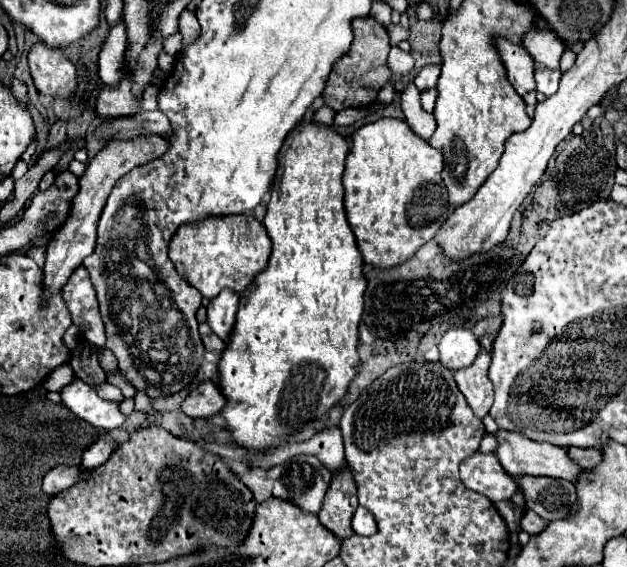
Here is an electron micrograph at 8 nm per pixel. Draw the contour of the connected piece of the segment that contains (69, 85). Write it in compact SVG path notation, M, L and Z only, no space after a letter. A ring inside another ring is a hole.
M36 43L28 53L28 65L38 93L62 99L76 93L76 67L66 59L62 49L52 51L44 43Z

